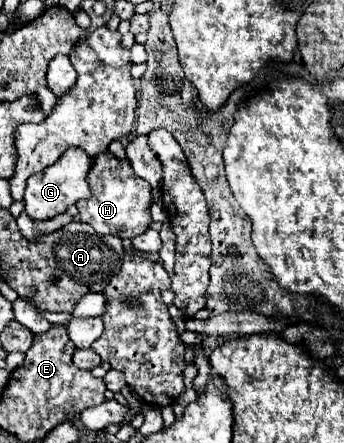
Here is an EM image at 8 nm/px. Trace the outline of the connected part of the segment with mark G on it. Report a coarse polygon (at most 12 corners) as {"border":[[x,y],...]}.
{"border":[[68,148],[58,164],[30,176],[32,220],[50,220],[90,198],[90,162]]}

